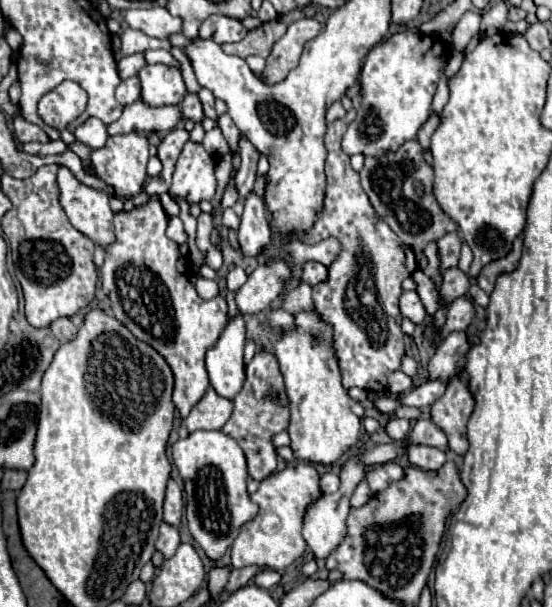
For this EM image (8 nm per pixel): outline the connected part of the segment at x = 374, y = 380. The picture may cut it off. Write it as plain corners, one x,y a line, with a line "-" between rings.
362,94
352,98
353,110
347,112
345,118
339,118
327,126
325,134
325,148
327,148
327,160
325,160
325,174
327,174
327,190
325,190
325,206
319,214
319,220
315,226
305,232
297,234
301,242
315,244
323,238
337,238
341,242
341,254
329,268
329,278
317,286
313,286
313,302
317,308
317,314
323,322
331,324
333,328
333,348
339,362
343,386
349,390
351,386
363,388
363,390
387,390
389,388
389,374
401,368
401,358
405,354
405,334
401,332
401,312
399,312
399,296
403,292
401,282
411,276
417,268
415,256
409,248
403,246
403,242
377,218
373,206
369,206
367,194
361,190
359,174
351,168
349,156
341,150
341,136
347,130
347,126
353,122
355,111
359,110

